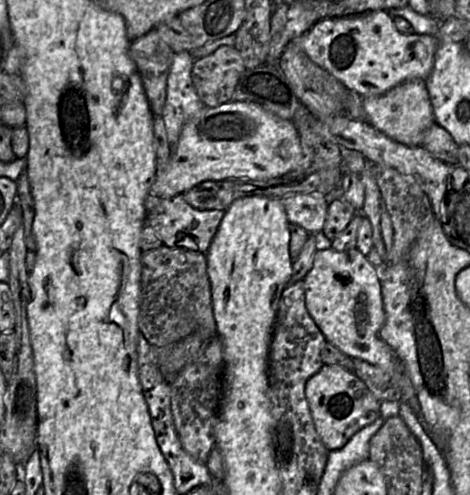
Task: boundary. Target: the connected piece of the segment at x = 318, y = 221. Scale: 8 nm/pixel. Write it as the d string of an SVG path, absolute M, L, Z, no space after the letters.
M319 193L297 194L282 199L290 223L303 227L309 234L322 231L328 202Z

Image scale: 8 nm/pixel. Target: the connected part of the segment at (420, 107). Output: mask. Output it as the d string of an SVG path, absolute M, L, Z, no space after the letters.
M425 80L405 81L379 96L362 99L365 120L389 138L408 146L421 146L430 127L435 124L433 109Z

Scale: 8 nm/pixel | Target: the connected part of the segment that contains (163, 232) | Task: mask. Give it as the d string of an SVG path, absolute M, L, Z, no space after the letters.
M179 194L162 198L154 209L147 212L146 224L151 226L162 243L170 248L206 253L224 214L224 210L197 210L184 200L182 194Z

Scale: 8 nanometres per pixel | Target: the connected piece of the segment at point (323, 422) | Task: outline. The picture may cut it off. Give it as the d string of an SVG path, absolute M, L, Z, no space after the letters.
M323 365L306 383L305 395L318 435L331 452L343 448L363 427L381 417L381 402L353 372L334 365Z

